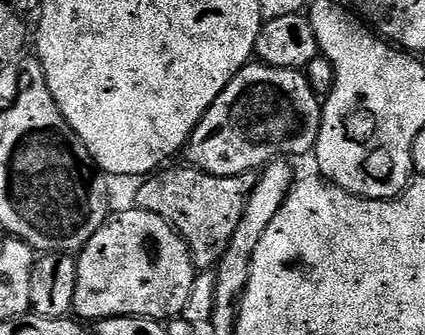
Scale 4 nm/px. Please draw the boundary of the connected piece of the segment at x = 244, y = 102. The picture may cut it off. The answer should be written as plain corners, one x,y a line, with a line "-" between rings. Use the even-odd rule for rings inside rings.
259,61
249,62
248,66
230,81
230,85
226,85
214,105
210,105
202,121
198,121
194,133
188,139
187,162
211,175
234,177
259,172
281,157
304,155
307,151
308,154
315,152
323,112
321,96
316,94
312,82
303,70
291,71
281,67
269,67

